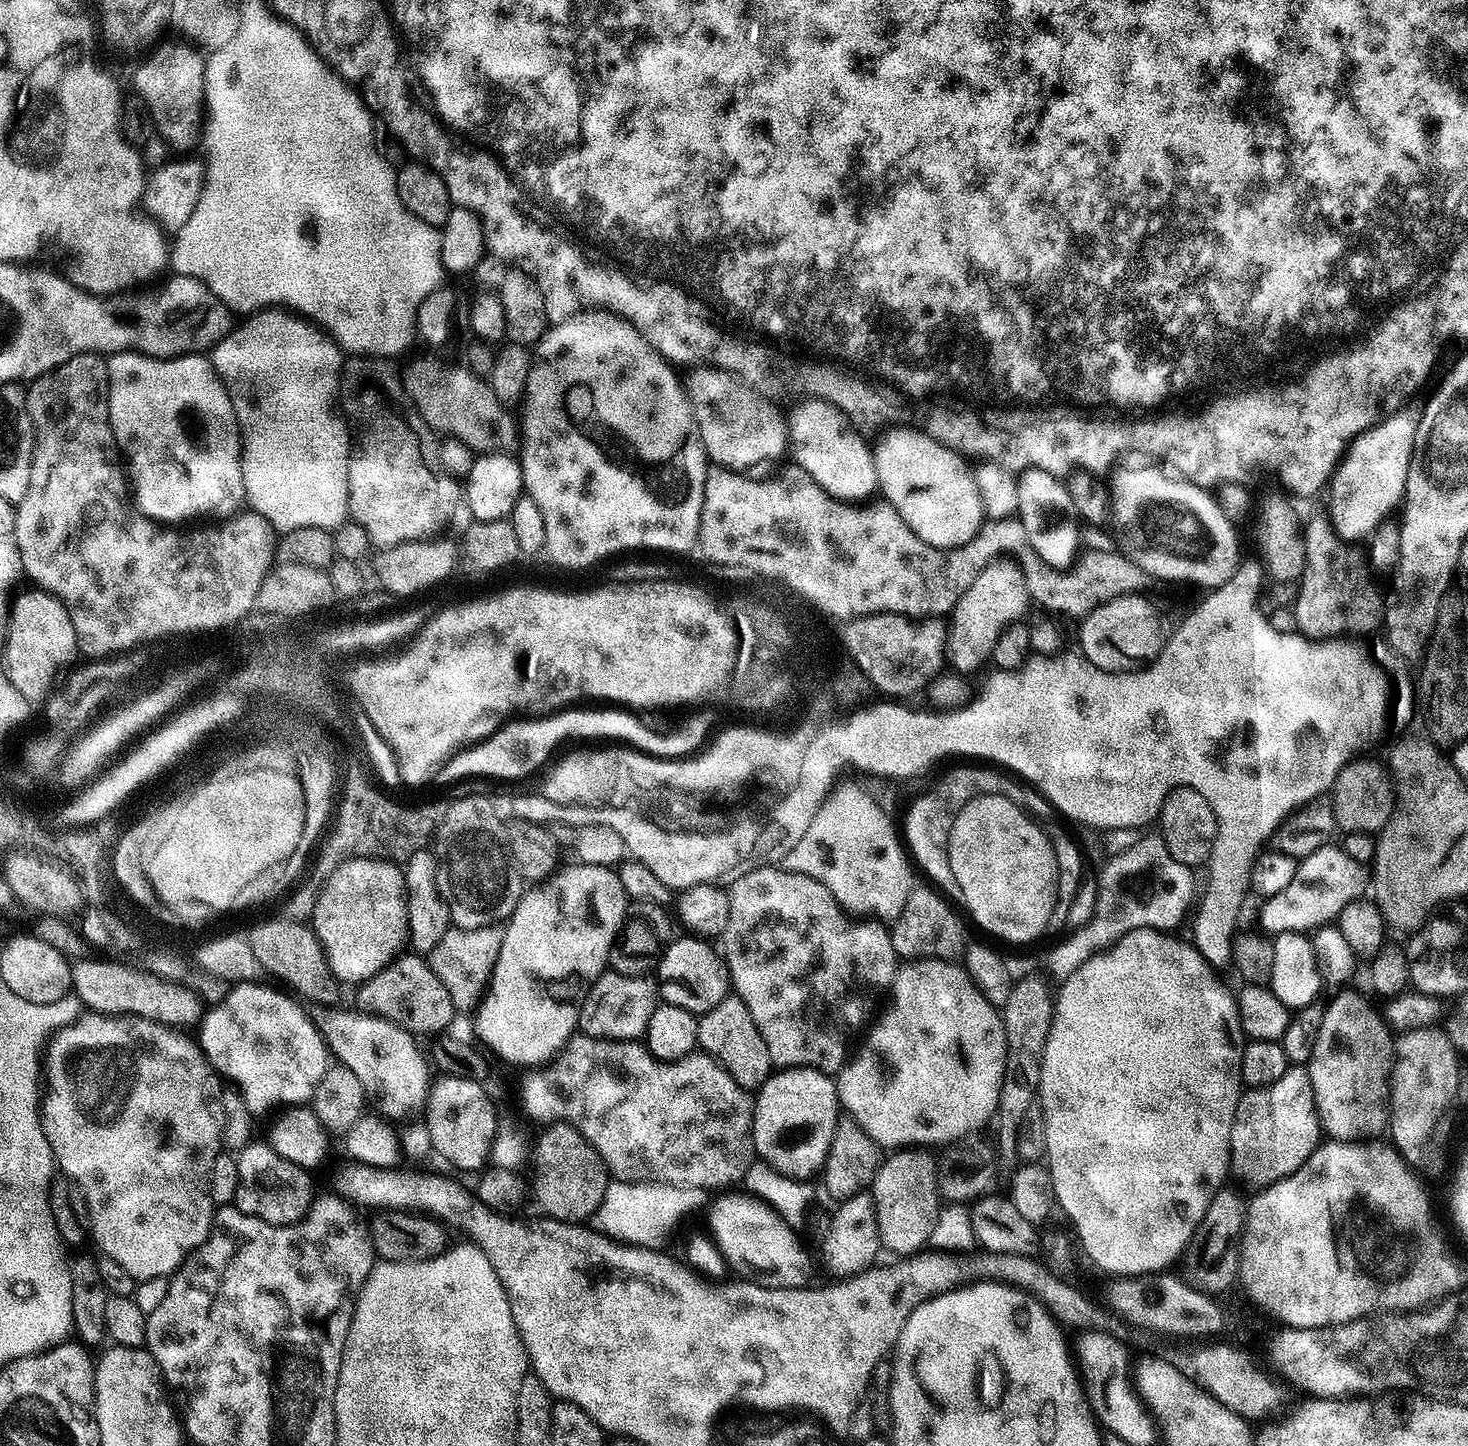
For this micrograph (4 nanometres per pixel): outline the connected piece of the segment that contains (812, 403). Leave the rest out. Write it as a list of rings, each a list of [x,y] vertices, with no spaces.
[[[805,399],[793,410],[792,416],[790,412],[786,423],[790,437],[790,456],[796,459],[795,467],[804,472],[819,488],[826,490],[834,499],[845,502],[867,501],[867,496],[877,491],[876,457],[873,449],[870,444],[868,448],[867,442],[864,441],[867,439],[852,427],[848,417],[835,406],[825,400]]]

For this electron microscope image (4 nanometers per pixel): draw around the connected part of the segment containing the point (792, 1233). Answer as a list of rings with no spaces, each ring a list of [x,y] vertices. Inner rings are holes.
[[[724,1194],[721,1200],[713,1199],[711,1201],[710,1207],[707,1209],[706,1215],[708,1214],[708,1226],[712,1230],[710,1233],[711,1239],[714,1241],[721,1257],[737,1272],[737,1277],[743,1278],[745,1281],[751,1282],[753,1284],[761,1284],[764,1288],[806,1288],[813,1283],[812,1280],[812,1256],[810,1253],[804,1249],[804,1244],[802,1241],[796,1237],[797,1229],[793,1225],[786,1223],[783,1218],[772,1209],[769,1204],[765,1204],[763,1200],[756,1199],[755,1196],[751,1194],[743,1194],[744,1196],[728,1196],[732,1194]]]

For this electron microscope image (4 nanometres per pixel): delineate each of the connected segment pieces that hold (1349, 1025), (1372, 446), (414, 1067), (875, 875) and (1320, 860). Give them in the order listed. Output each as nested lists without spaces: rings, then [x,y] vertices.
[[[1348,990],[1337,991],[1340,993],[1329,1004],[1323,1005],[1322,1026],[1318,1026],[1318,1034],[1312,1042],[1314,1054],[1310,1054],[1306,1067],[1321,1129],[1334,1140],[1368,1142],[1388,1127],[1394,1036],[1378,1008],[1362,993],[1344,991]]]
[[[1410,409],[1393,412],[1356,436],[1333,469],[1326,488],[1326,518],[1336,536],[1345,543],[1354,544],[1356,540],[1369,537],[1403,501],[1406,474],[1409,473],[1414,438],[1421,416],[1419,409]]]
[[[337,1007],[335,1010],[325,1011],[328,1013],[326,1013],[325,1016],[322,1018],[319,1017],[318,1027],[320,1030],[320,1035],[323,1036],[324,1043],[327,1044],[329,1053],[331,1053],[331,1055],[335,1057],[335,1059],[339,1061],[339,1063],[345,1064],[350,1070],[354,1070],[354,1074],[358,1078],[358,1082],[362,1082],[362,1090],[364,1091],[367,1103],[371,1105],[371,1107],[373,1104],[373,1106],[377,1108],[377,1109],[376,1108],[373,1109],[375,1109],[375,1111],[379,1113],[379,1115],[383,1117],[383,1119],[389,1122],[397,1122],[396,1120],[404,1120],[404,1119],[405,1119],[404,1121],[407,1121],[409,1118],[412,1118],[412,1117],[407,1118],[407,1116],[412,1116],[415,1114],[415,1112],[416,1115],[423,1113],[424,1107],[428,1102],[428,1091],[432,1089],[434,1072],[433,1069],[430,1067],[429,1057],[425,1055],[425,1053],[423,1056],[423,1054],[420,1053],[419,1046],[416,1045],[417,1037],[413,1035],[413,1033],[407,1032],[407,1030],[405,1030],[404,1028],[398,1027],[398,1025],[396,1025],[394,1022],[390,1022],[389,1020],[384,1020],[380,1016],[374,1016],[372,1015],[371,1012],[361,1012],[359,1010],[353,1010],[353,1012],[347,1012],[346,1009],[344,1008],[339,1009],[339,1008],[340,1007]]]
[[[845,789],[827,806],[815,809],[816,817],[806,834],[783,853],[782,867],[822,882],[845,909],[861,908],[861,913],[871,914],[881,922],[896,920],[912,893],[914,868],[897,825],[889,826],[881,816],[884,808],[884,804],[876,808],[863,792]]]
[[[1329,842],[1305,856],[1296,865],[1290,884],[1278,894],[1267,897],[1260,908],[1260,924],[1265,933],[1311,933],[1323,924],[1333,923],[1345,906],[1359,900],[1366,892],[1365,865],[1348,856],[1340,846]]]

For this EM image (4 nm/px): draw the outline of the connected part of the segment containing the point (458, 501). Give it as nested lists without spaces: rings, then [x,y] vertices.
[[[349,355],[342,364],[340,390],[338,393],[339,407],[342,409],[345,421],[350,425],[351,435],[354,437],[354,447],[351,449],[348,458],[348,515],[351,523],[362,526],[362,530],[366,530],[366,534],[370,534],[370,542],[380,550],[393,548],[411,540],[426,540],[435,537],[439,533],[436,531],[455,514],[456,507],[461,507],[462,504],[462,488],[458,483],[457,477],[446,474],[446,470],[442,470],[442,462],[438,462],[440,440],[437,433],[433,432],[432,428],[416,412],[415,406],[409,400],[407,393],[404,392],[403,382],[398,375],[397,369],[392,369],[388,364],[391,363],[384,358]]]

